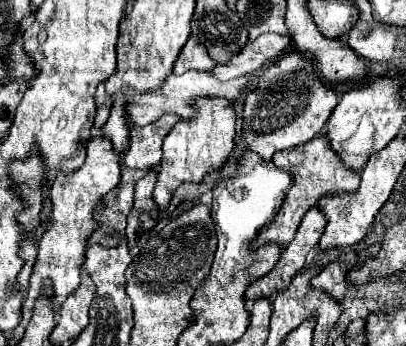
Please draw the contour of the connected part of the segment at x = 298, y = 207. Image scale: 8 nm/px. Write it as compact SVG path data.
M325 133L317 135L315 139L311 139L309 143L305 145L299 145L299 147L293 147L289 151L277 151L273 155L273 163L277 167L283 167L287 173L293 175L293 185L289 187L285 199L283 199L283 205L279 209L279 213L275 215L275 219L271 221L269 227L263 229L261 233L261 239L257 239L259 245L263 245L265 241L275 241L275 243L289 243L295 233L297 233L297 227L303 219L303 215L327 193L333 193L335 189L345 189L345 191L357 191L359 183L361 183L361 175L359 171L349 171L339 155L329 147L329 137Z

